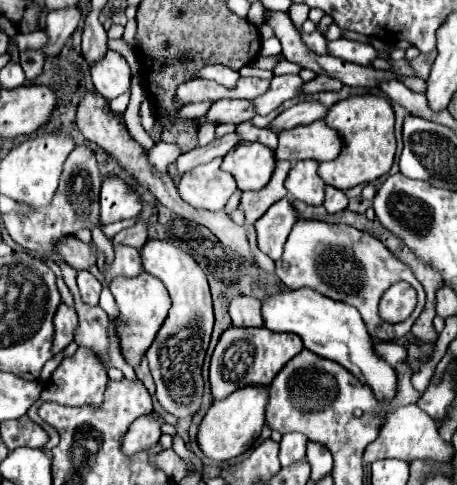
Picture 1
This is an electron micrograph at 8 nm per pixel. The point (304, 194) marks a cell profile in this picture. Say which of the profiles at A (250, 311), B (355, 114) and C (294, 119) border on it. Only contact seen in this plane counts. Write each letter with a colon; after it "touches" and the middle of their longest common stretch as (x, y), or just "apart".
A: apart
B: touches (320, 176)
C: apart

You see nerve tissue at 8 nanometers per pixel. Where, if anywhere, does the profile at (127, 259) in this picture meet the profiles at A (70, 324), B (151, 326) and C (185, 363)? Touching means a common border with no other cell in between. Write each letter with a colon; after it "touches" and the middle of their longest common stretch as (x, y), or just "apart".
A: apart
B: touches (126, 276)
C: touches (140, 259)

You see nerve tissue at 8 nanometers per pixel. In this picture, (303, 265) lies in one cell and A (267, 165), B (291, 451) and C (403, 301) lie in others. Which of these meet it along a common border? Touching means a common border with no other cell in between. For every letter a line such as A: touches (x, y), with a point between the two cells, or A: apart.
A: apart
B: apart
C: touches (409, 313)

